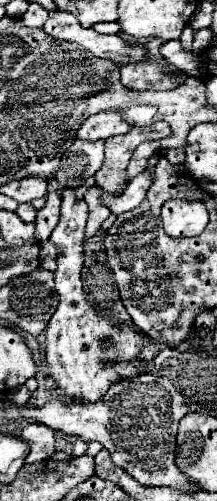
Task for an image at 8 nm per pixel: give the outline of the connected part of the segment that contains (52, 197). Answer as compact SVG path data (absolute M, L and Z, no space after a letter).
M49 192L47 194L47 202L41 210L37 210L37 220L35 220L35 238L39 242L49 240L49 234L53 232L53 228L57 226L59 220L59 204L61 198L57 192Z

